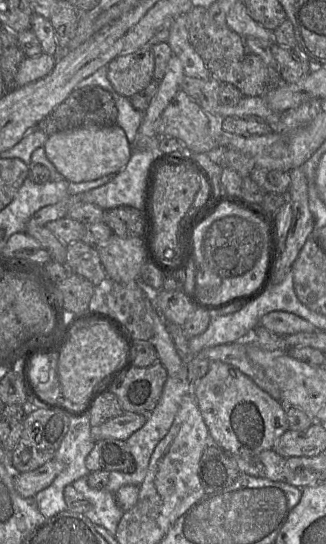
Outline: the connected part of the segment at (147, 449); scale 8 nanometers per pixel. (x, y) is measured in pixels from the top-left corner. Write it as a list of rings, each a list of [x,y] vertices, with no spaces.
[[[187,360],[181,370],[176,375],[168,376],[162,390],[160,399],[149,414],[145,424],[137,431],[135,431],[128,439],[125,440],[129,451],[135,460],[135,471],[131,473],[111,471],[109,473],[109,481],[105,489],[113,494],[117,492],[119,488],[125,485],[140,486],[143,482],[147,468],[150,462],[151,455],[159,443],[159,441],[165,437],[168,433],[174,418],[179,410],[183,397],[192,392],[192,382],[188,378]]]

